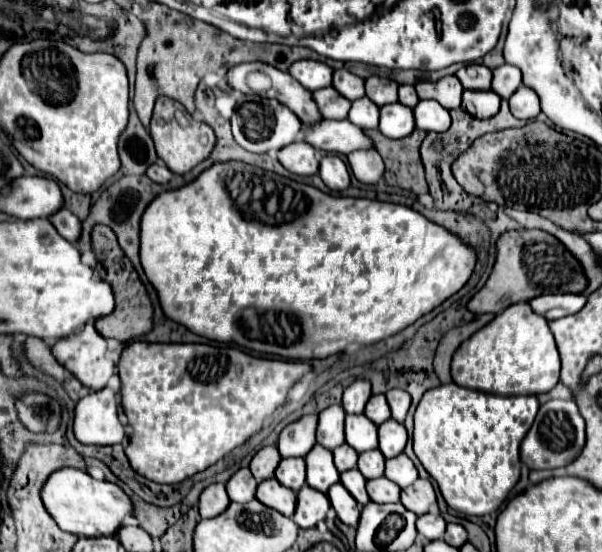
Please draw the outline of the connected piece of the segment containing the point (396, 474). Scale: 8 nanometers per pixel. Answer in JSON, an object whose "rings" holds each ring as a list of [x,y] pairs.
{"rings":[[[399,453],[399,457],[387,459],[385,477],[391,479],[393,483],[397,483],[401,489],[405,489],[417,479],[417,469],[415,469],[413,461],[405,453]]]}

